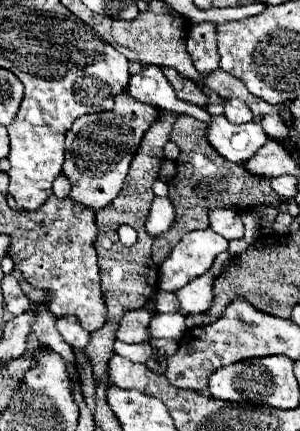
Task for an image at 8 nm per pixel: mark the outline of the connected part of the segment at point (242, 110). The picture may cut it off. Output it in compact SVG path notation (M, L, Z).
M222 99L224 105L224 117L230 123L248 123L252 121L252 111L248 109L248 105L240 99Z

